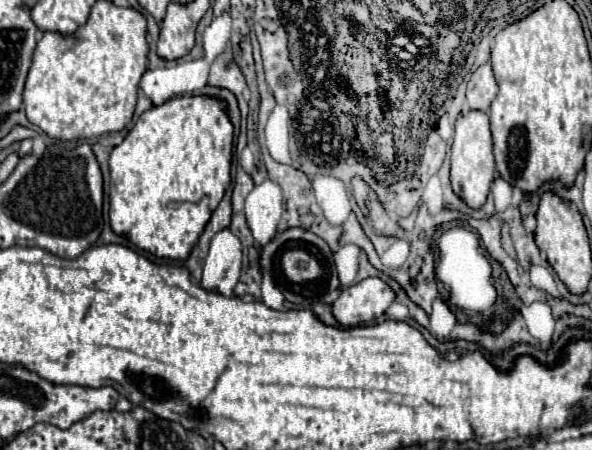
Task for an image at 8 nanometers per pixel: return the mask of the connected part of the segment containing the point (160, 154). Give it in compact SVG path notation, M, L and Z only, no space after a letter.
M175 97L159 107L151 107L149 111L145 111L139 121L135 123L135 127L129 131L129 135L123 139L123 143L119 147L115 147L111 151L111 159L109 159L109 171L111 171L111 183L109 183L109 221L111 221L111 229L113 233L127 237L133 245L137 245L143 251L153 253L155 257L163 257L163 259L187 259L193 245L199 241L199 235L203 233L205 225L211 219L211 213L217 209L219 201L225 195L225 189L231 183L231 157L233 157L233 125L225 113L225 103L213 97Z

